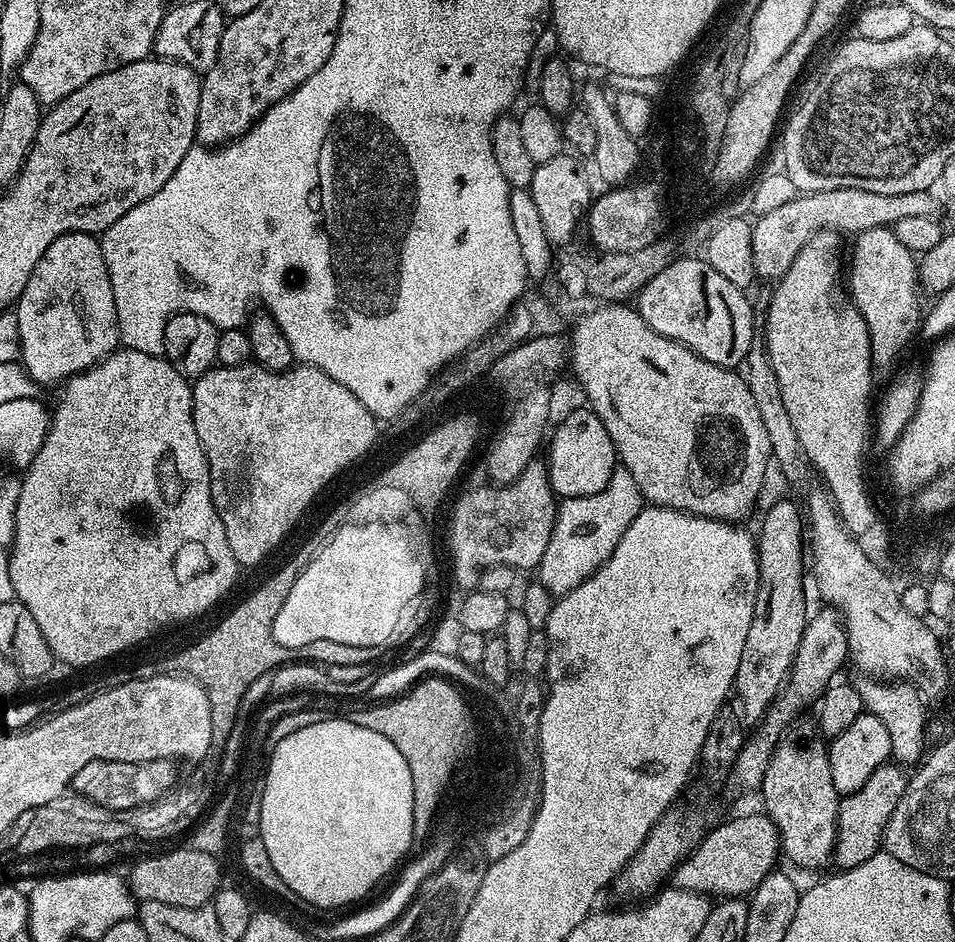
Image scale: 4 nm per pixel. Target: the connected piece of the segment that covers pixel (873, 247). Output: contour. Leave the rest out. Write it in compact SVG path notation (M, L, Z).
M891 227L859 233L852 248L852 269L846 272L846 288L868 327L872 363L877 369L888 368L896 355L921 331L922 297L918 260L906 250Z

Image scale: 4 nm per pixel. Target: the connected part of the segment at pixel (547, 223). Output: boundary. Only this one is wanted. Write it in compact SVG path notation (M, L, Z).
M561 154L550 158L550 162L536 165L534 170L530 191L542 217L542 230L556 246L567 245L573 239L571 236L579 224L581 227L594 199L594 191L588 185L588 176L579 162L581 163L575 155Z

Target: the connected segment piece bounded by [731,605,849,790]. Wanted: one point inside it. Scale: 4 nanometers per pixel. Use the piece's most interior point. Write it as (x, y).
(824, 647)

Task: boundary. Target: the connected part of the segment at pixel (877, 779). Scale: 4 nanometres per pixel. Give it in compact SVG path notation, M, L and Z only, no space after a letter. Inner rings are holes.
M889 762L878 766L878 770L874 770L868 781L859 790L854 790L854 794L839 801L834 853L834 864L837 864L837 869L858 866L875 852L881 851L886 822L890 822L890 814L894 814L894 806L898 806L898 798L902 798L908 785L908 778L909 773L901 765Z

